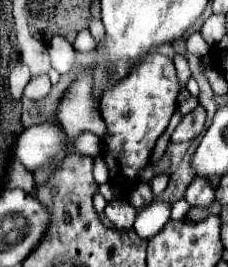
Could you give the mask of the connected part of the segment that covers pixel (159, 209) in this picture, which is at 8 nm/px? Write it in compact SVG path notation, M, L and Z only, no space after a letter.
M159 200L159 202L145 206L137 214L133 230L143 240L151 240L153 236L157 236L157 232L161 232L161 228L165 228L169 220L171 220L171 204L167 200Z

